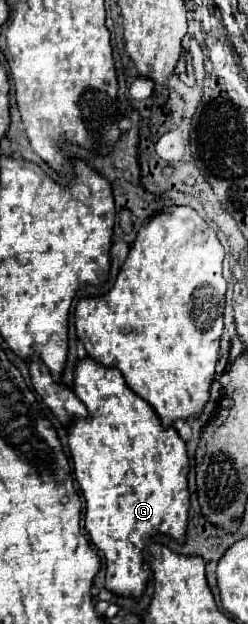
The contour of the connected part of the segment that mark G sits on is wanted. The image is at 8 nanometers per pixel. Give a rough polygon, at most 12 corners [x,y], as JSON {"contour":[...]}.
{"contour":[[78,362],[68,430],[106,590],[186,542],[190,462],[120,370]]}

